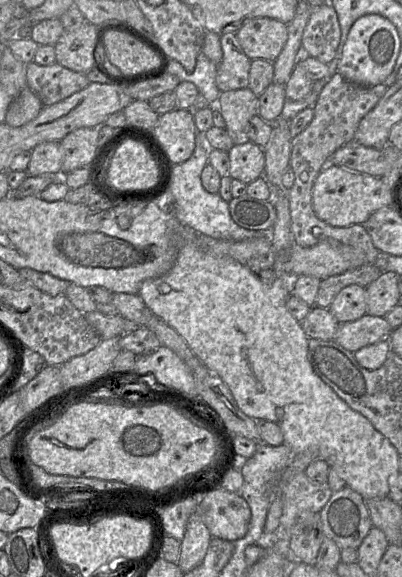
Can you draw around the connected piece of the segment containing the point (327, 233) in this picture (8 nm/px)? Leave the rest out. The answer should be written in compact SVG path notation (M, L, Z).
M338 72L334 73L313 105L312 121L301 133L292 138L289 164L293 169L295 180L287 191L287 197L290 202L291 231L296 245L309 248L324 239L333 239L362 250L366 255L367 264L374 264L381 258L381 254L384 254L374 246L362 224L335 227L320 220L312 207L312 191L317 176L329 163L332 154L341 146L353 141L361 119L376 106L386 90L384 84L362 86L346 80Z

